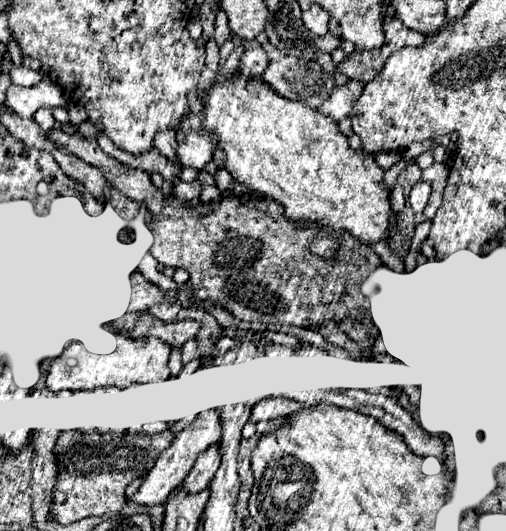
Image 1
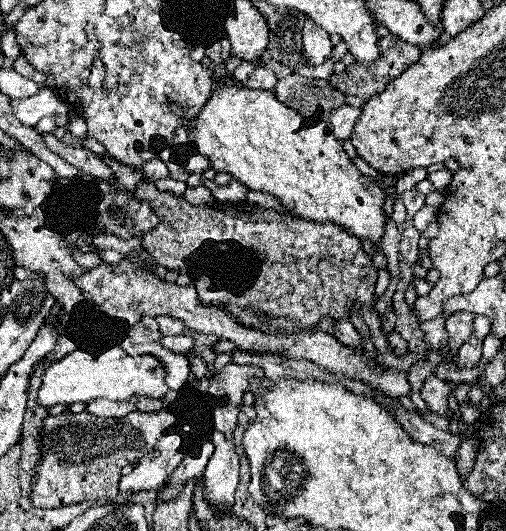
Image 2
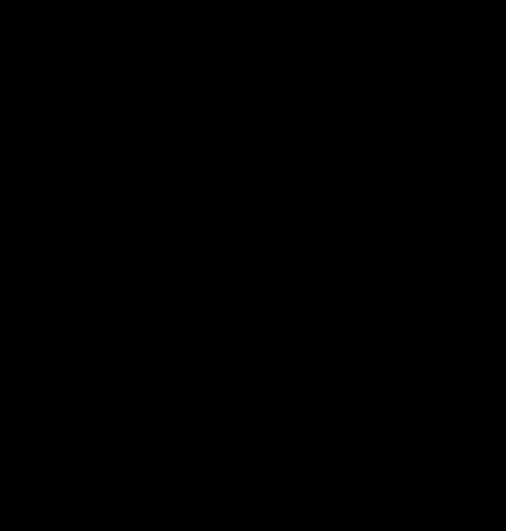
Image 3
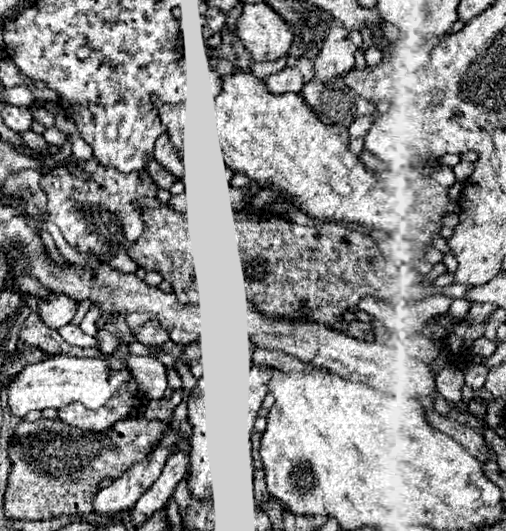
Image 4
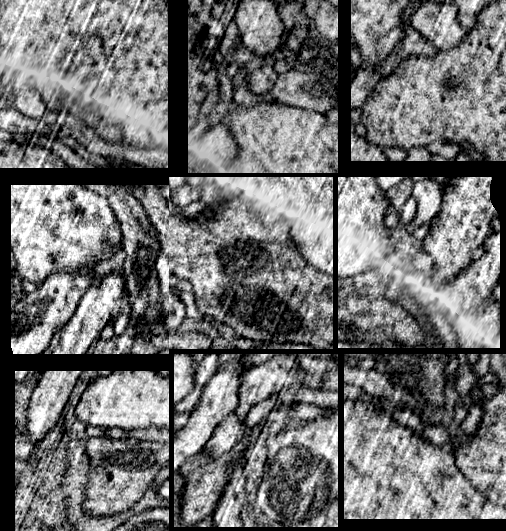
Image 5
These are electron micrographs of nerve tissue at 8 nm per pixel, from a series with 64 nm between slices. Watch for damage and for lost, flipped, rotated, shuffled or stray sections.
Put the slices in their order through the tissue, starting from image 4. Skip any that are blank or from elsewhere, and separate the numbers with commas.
4, 2, 1, 5

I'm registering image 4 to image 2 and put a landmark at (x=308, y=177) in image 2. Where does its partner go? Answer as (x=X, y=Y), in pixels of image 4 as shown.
(x=317, y=183)

